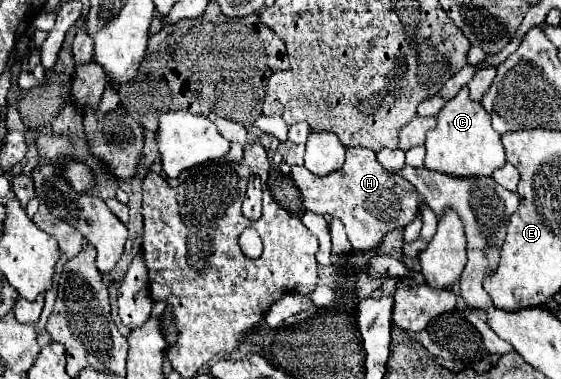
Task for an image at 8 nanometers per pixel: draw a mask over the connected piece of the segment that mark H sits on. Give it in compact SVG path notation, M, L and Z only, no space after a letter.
M348 148L342 168L328 176L314 176L304 166L292 168L292 178L302 192L304 206L314 214L330 214L344 222L348 240L356 250L372 250L394 228L408 226L420 206L416 188L398 174L388 172L370 148Z

